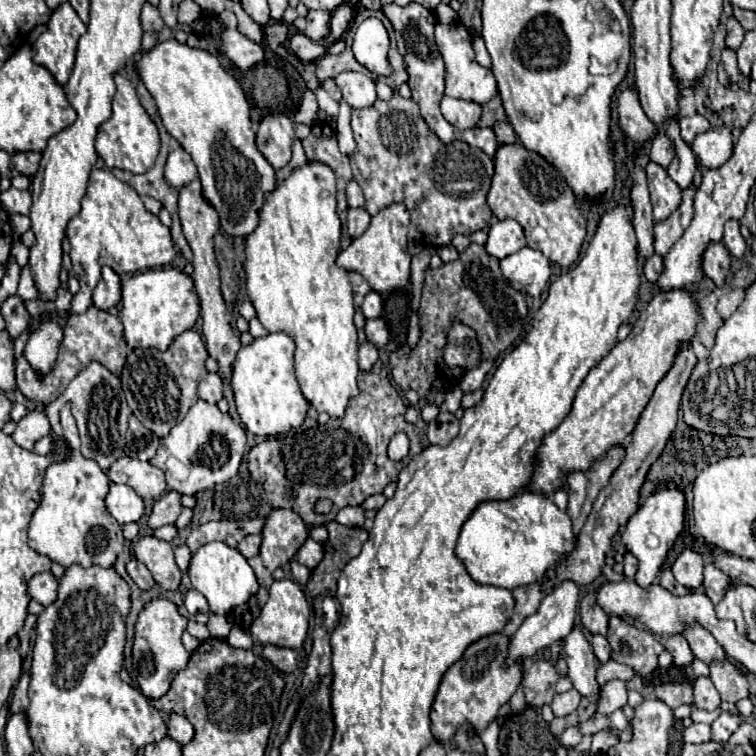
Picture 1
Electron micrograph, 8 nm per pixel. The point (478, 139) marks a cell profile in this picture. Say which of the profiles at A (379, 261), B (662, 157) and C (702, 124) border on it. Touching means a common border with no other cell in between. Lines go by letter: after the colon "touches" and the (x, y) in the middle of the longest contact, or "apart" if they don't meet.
A: apart
B: apart
C: apart

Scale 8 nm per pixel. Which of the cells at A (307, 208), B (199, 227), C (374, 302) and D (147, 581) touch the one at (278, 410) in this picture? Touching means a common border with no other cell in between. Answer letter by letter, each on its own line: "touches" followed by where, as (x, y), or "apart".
A: touches (293, 363)
B: touches (233, 363)
C: apart
D: apart

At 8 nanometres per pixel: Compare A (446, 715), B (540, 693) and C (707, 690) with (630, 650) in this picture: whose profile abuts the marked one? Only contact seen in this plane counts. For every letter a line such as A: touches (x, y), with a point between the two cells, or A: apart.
A: apart
B: apart
C: apart

